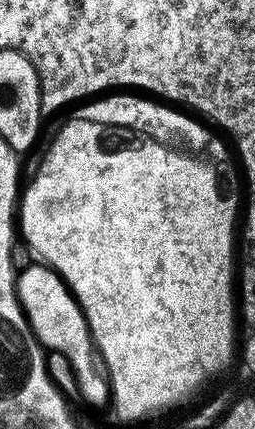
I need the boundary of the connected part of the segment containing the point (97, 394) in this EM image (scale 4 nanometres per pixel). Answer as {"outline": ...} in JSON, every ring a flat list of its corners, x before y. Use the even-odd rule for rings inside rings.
{"outline":[[38,264,27,268,24,272,22,270,16,278,16,293,35,332,35,337,46,350,53,349,69,360,79,389,89,402,103,405,107,401,108,404,111,397,110,382,102,372,97,373,93,365,95,349,87,318,62,278,50,266]]}

